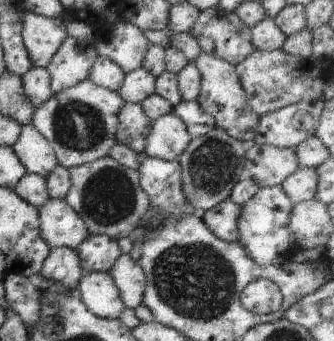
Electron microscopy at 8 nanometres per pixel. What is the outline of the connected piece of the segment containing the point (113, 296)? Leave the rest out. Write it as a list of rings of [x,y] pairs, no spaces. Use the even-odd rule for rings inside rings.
[[[109,272],[84,273],[75,293],[98,318],[120,320],[126,307]]]

